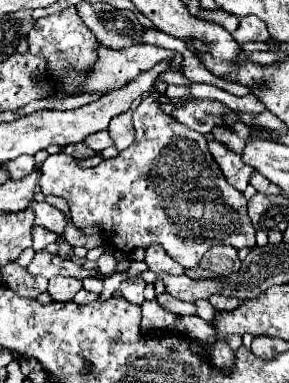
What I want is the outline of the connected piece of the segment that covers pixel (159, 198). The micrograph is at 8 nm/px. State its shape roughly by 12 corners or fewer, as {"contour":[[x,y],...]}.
{"contour":[[155,98],[135,142],[81,170],[49,156],[43,194],[121,254],[183,268],[253,248],[247,200],[205,136]]}

